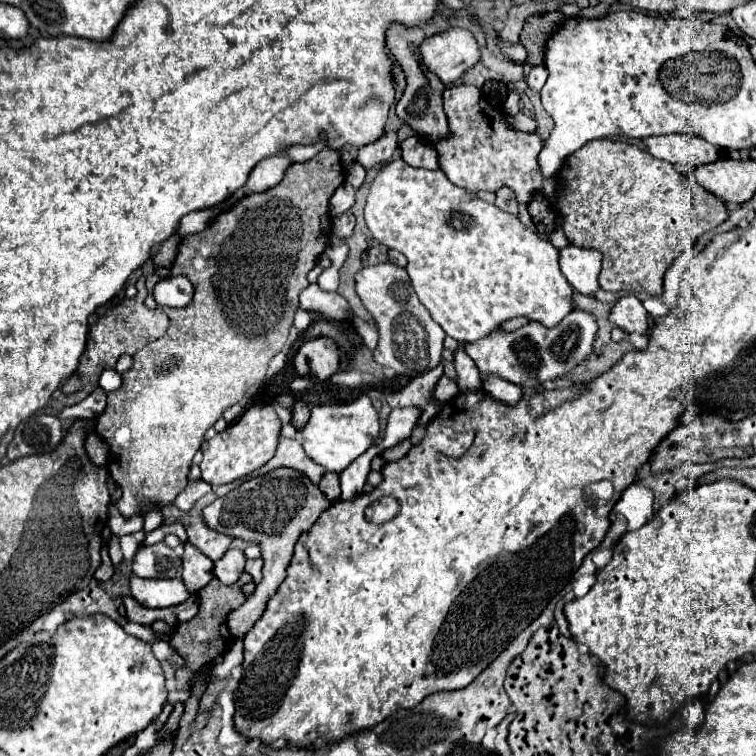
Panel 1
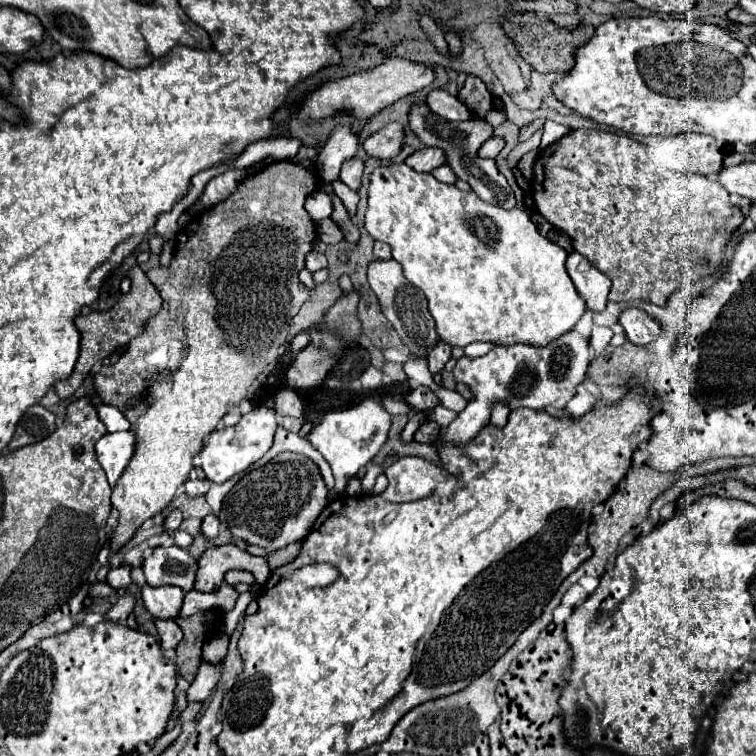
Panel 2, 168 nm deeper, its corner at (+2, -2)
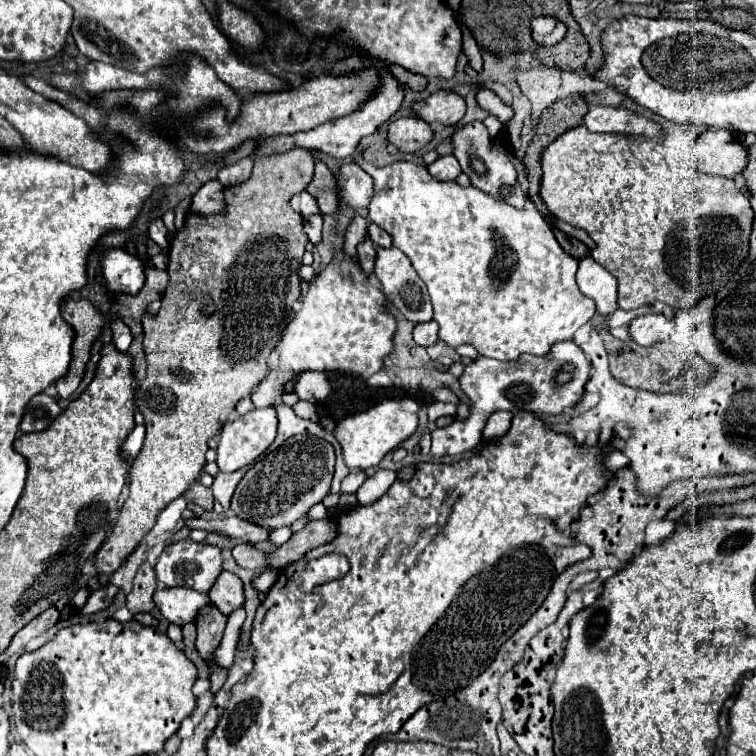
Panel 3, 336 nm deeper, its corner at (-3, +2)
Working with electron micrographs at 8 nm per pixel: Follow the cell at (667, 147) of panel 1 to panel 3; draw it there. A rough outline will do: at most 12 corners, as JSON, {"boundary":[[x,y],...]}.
{"boundary":[[728,130],[706,131],[694,147],[706,151],[698,171],[734,177],[748,147]]}

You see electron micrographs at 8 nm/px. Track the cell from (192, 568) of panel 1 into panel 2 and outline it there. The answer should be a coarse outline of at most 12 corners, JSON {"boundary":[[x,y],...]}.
{"boundary":[[229,543],[197,559],[195,589],[211,593],[229,569],[269,579],[265,557],[253,557]]}

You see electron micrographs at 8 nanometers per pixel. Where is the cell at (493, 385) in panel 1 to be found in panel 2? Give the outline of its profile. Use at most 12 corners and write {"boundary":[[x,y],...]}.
{"boundary":[[495,405],[491,409],[491,423],[505,425],[509,407]]}

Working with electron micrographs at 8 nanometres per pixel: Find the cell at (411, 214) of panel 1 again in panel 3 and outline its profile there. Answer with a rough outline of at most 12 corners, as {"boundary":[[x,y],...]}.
{"boundary":[[374,167],[368,205],[452,349],[546,355],[594,317],[536,207]]}

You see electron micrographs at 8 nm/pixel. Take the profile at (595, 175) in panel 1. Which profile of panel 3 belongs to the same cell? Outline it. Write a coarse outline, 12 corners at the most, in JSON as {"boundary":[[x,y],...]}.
{"boundary":[[566,131],[546,207],[594,241],[618,307],[690,309],[748,257],[732,179]]}

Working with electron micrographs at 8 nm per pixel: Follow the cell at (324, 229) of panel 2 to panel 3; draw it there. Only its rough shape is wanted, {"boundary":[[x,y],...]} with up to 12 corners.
{"boundary":[[354,217],[344,235],[344,251],[356,255],[356,245],[366,239],[368,221]]}

